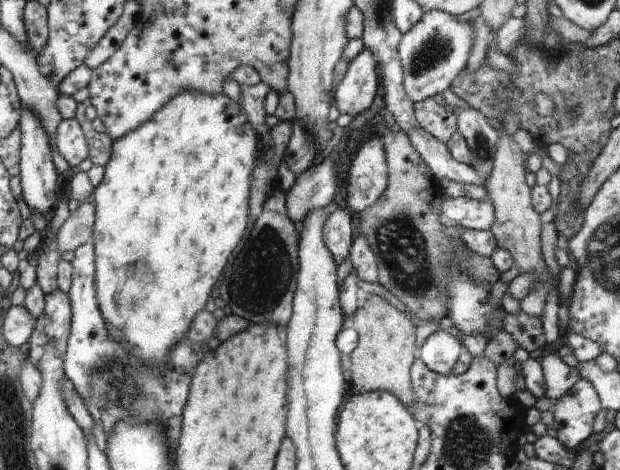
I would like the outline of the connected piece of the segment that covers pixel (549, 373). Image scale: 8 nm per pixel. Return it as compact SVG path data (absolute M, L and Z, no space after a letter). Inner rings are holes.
M546 354L541 360L541 367L546 374L546 397L559 400L568 393L576 381L581 378L579 370L570 367L561 359L561 355Z

